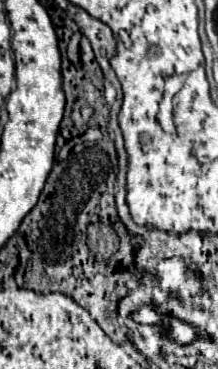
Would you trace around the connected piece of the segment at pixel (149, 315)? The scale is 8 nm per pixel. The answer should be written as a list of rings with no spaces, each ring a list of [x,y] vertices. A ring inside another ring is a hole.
[[[141,307],[137,313],[133,313],[131,315],[131,319],[133,321],[137,321],[137,323],[147,323],[147,325],[155,325],[155,323],[159,323],[161,321],[161,315],[157,315],[153,309],[149,309],[149,307]]]

